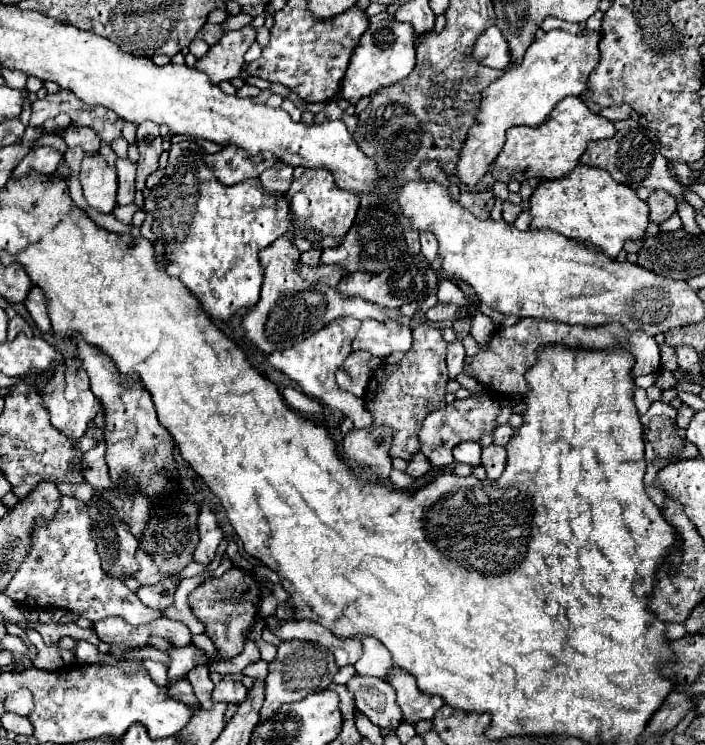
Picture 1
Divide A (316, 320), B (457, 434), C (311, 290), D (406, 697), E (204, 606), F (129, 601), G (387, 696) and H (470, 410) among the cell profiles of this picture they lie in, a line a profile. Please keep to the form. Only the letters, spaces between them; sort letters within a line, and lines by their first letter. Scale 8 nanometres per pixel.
A C
B H
D
E
F
G

